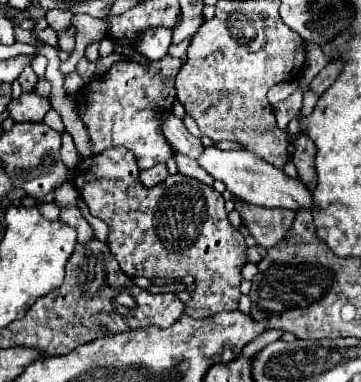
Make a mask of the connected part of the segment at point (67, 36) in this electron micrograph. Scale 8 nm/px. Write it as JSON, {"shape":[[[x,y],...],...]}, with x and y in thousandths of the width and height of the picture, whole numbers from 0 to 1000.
{"shape":[[[191,71],[180,81],[163,81],[163,128],[169,134],[197,134],[208,123],[208,81]]]}

